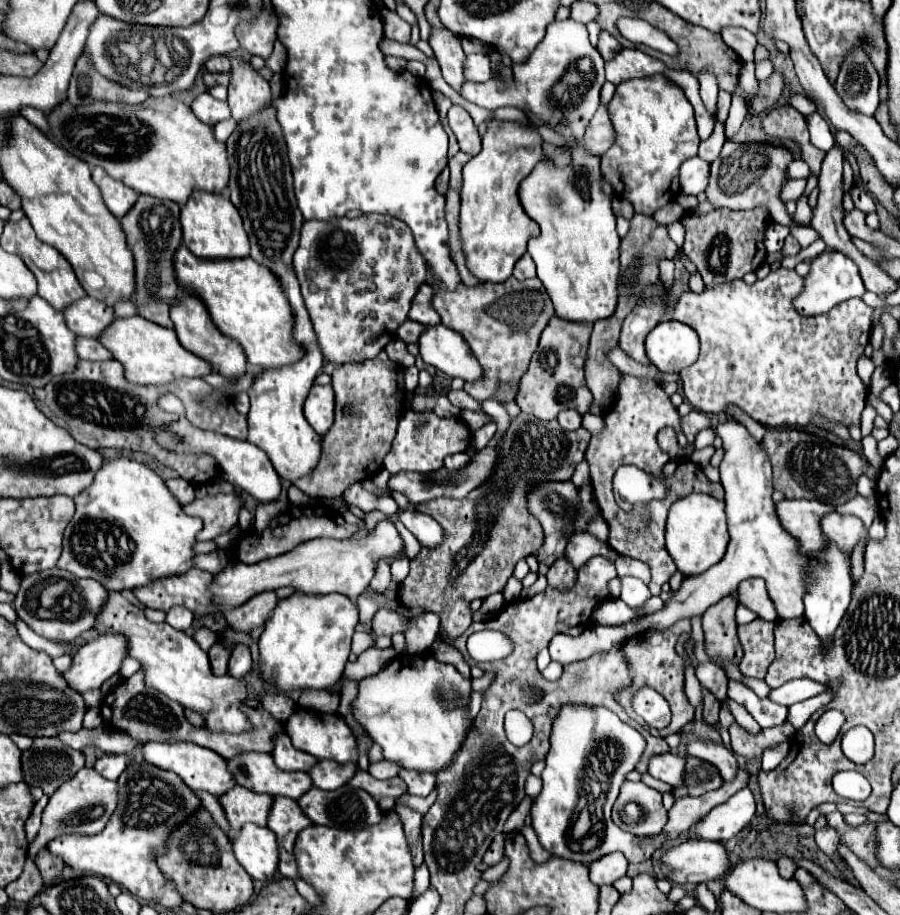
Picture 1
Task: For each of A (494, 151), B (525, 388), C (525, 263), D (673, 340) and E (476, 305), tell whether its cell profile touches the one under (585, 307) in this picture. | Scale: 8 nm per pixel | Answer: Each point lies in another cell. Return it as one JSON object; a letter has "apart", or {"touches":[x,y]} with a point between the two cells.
{"A":{"touches":[522,205]},"B":{"touches":[572,321]},"C":{"touches":[533,261]},"D":"apart","E":{"touches":[547,293]}}

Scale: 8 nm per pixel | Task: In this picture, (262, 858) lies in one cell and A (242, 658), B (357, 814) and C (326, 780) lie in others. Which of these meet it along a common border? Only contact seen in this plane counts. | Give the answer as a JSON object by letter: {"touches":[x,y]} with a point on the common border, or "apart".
{"A":"apart","B":"apart","C":"apart"}

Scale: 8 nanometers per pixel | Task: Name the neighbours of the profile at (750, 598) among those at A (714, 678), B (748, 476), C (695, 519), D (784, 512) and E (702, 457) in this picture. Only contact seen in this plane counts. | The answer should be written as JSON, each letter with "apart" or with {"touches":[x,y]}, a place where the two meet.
{"A":"apart","B":{"touches":[763,581]},"C":"apart","D":"apart","E":"apart"}

